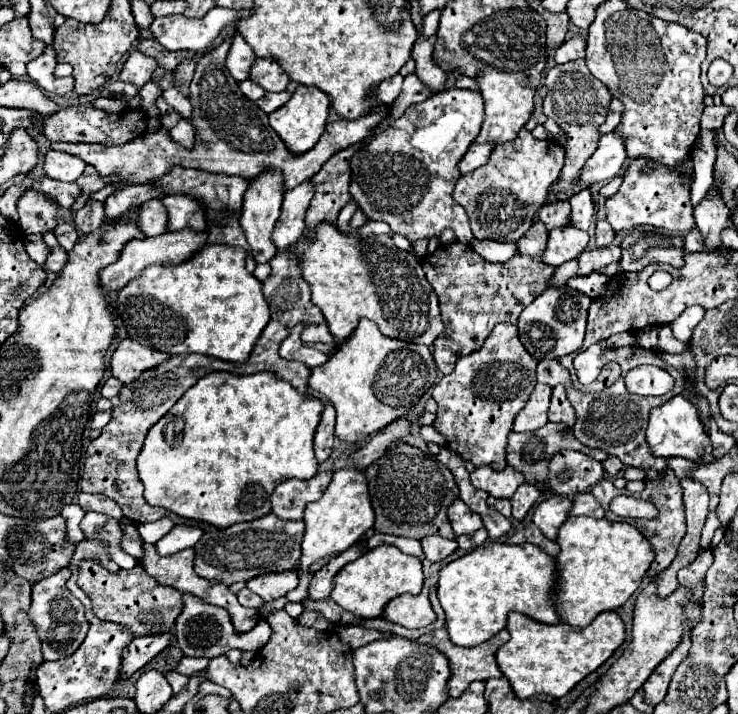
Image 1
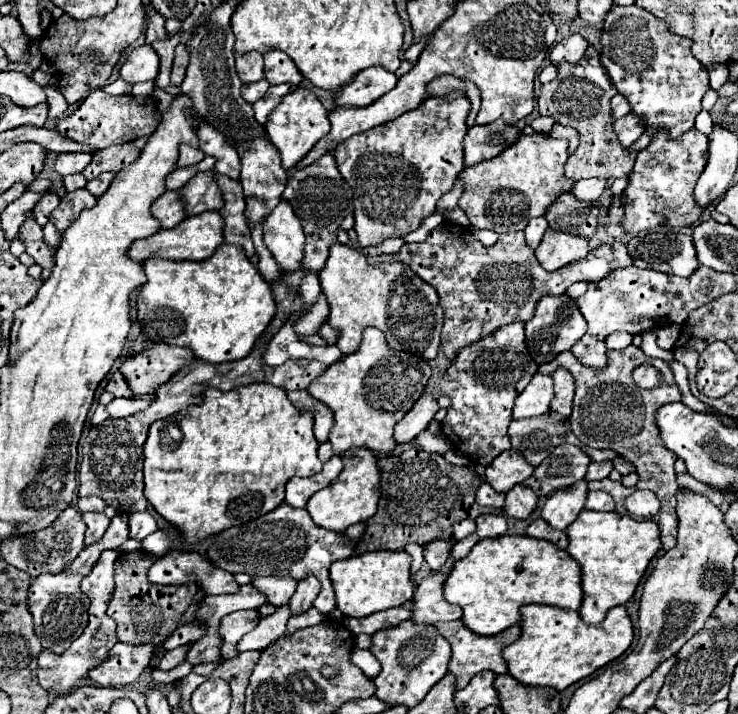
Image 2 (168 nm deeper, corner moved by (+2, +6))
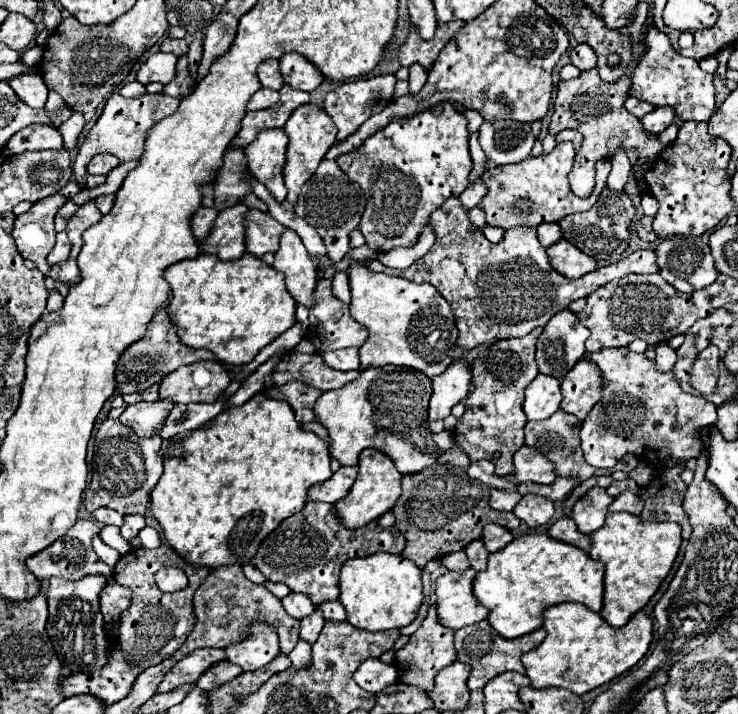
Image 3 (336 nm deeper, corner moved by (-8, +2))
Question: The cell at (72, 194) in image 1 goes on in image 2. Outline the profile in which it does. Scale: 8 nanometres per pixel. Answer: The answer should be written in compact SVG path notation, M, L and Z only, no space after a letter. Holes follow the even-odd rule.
M77 173L77 175L65 177L63 183L65 183L65 191L75 191L75 189L83 189L87 185L87 179L81 173Z

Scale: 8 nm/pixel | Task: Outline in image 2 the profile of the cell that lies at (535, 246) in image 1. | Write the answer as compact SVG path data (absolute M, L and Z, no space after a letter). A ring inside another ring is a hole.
M535 217L535 219L531 219L531 221L527 223L527 227L525 227L527 245L535 249L535 247L541 243L541 239L543 239L545 229L547 229L547 219L545 219L545 217Z

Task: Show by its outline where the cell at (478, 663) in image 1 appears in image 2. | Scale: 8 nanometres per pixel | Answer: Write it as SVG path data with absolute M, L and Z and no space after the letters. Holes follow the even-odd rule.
M461 621L435 623L435 627L437 627L437 631L451 643L453 657L451 657L451 661L449 661L449 673L455 675L455 687L457 687L457 689L463 689L463 687L471 681L471 677L475 677L477 673L481 673L481 671L485 671L485 669L489 669L489 671L493 671L493 673L507 673L507 663L503 661L501 651L503 651L509 643L517 641L519 635L521 635L519 625L513 625L513 627L509 627L509 629L501 631L501 633L497 633L497 635L491 635L491 637L481 637L481 635L471 633Z

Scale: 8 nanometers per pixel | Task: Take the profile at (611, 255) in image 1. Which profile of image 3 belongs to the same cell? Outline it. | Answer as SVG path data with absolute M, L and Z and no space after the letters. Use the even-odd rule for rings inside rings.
M451 197L439 209L435 209L429 225L435 233L435 245L411 267L397 271L385 267L377 259L373 259L367 267L371 271L399 275L415 283L431 283L451 305L459 329L457 345L465 349L473 349L481 343L523 337L535 327L545 327L551 315L567 309L571 301L587 297L613 279L629 273L659 271L655 251L643 249L631 253L619 263L587 273L581 279L567 279L551 269L545 251L537 251L541 245L537 243L535 227L513 227L511 231L505 231L505 237L497 245L493 245L487 241L481 229L473 227L469 221L469 211L463 209L459 197Z

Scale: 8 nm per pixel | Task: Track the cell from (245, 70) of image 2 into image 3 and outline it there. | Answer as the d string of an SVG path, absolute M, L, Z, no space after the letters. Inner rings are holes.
M267 59L265 63L259 65L259 81L263 87L275 89L275 91L279 91L283 87L283 77L281 77L277 59Z

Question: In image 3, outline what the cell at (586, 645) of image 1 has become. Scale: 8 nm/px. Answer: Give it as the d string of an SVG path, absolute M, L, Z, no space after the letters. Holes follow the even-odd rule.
M571 601L549 607L543 619L543 627L547 629L545 641L521 657L535 689L563 687L575 695L583 695L629 671L647 653L653 639L653 621L643 611L635 613L621 629L611 629L599 613Z

